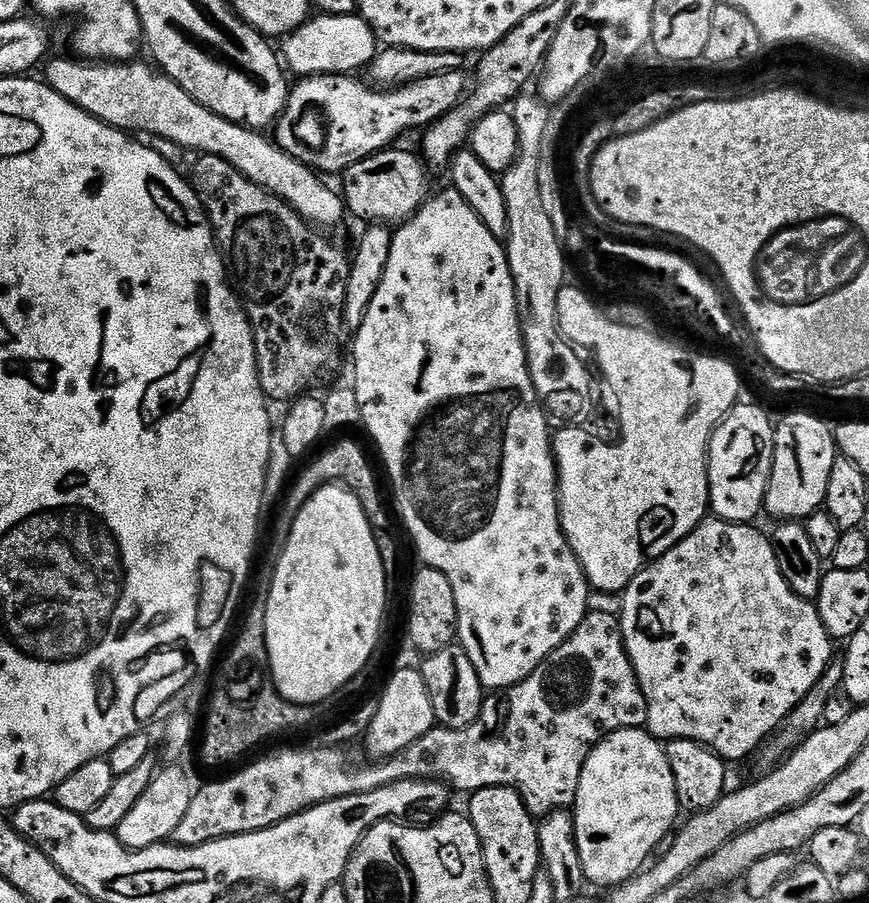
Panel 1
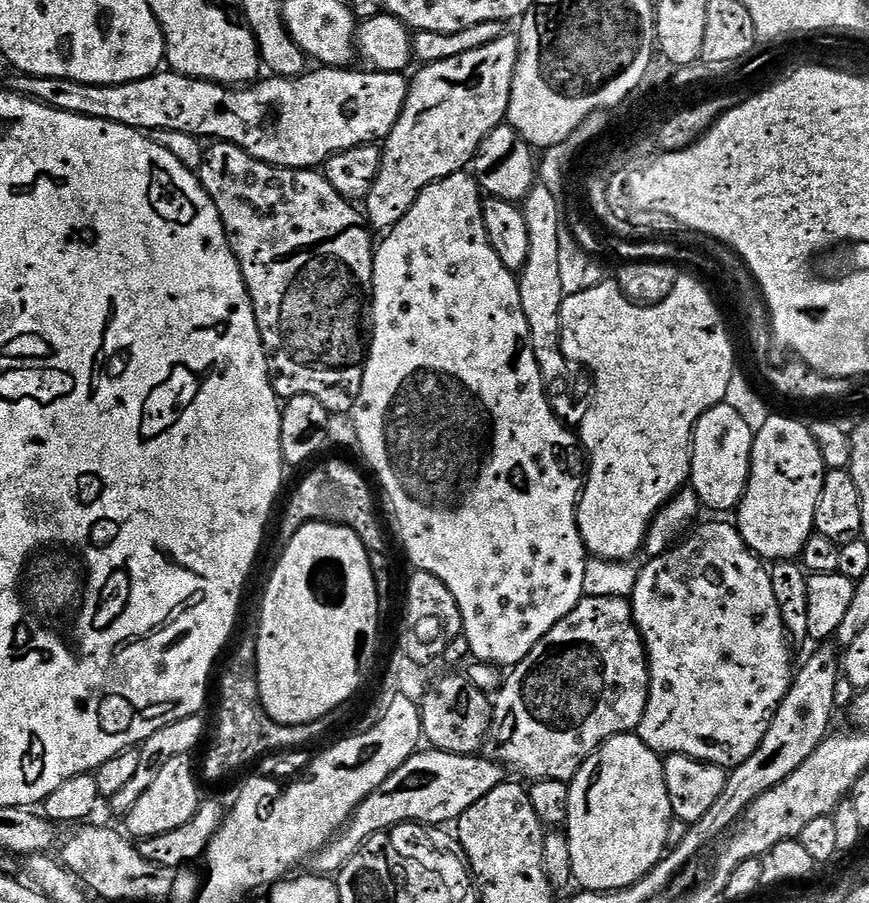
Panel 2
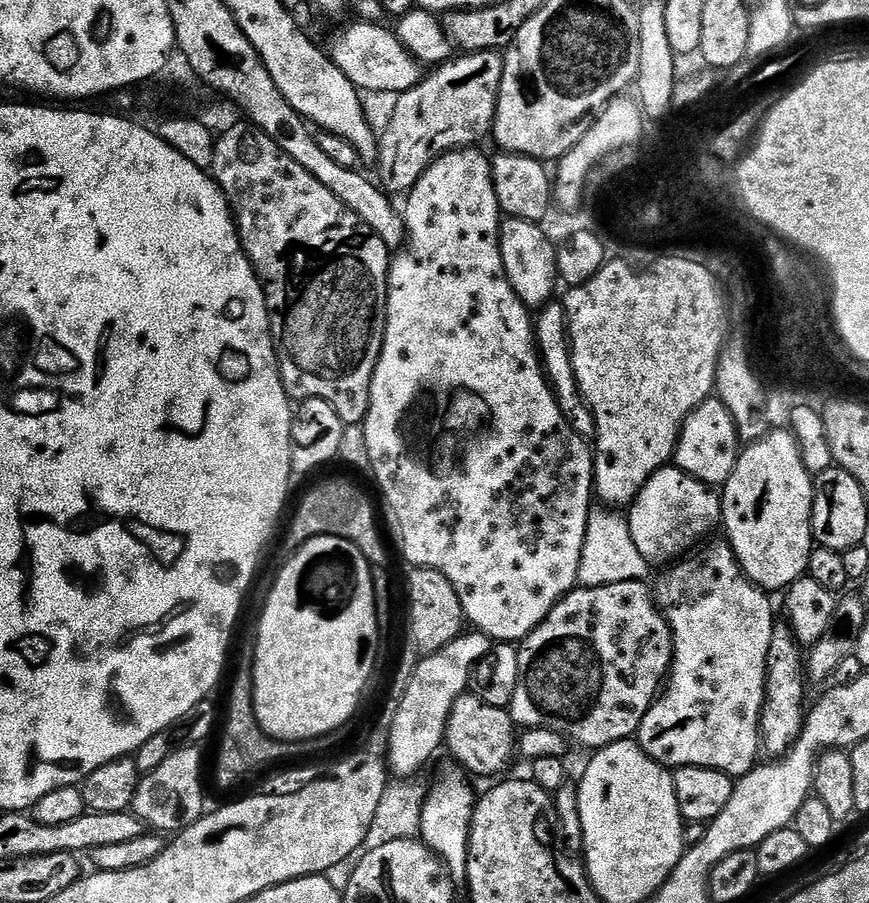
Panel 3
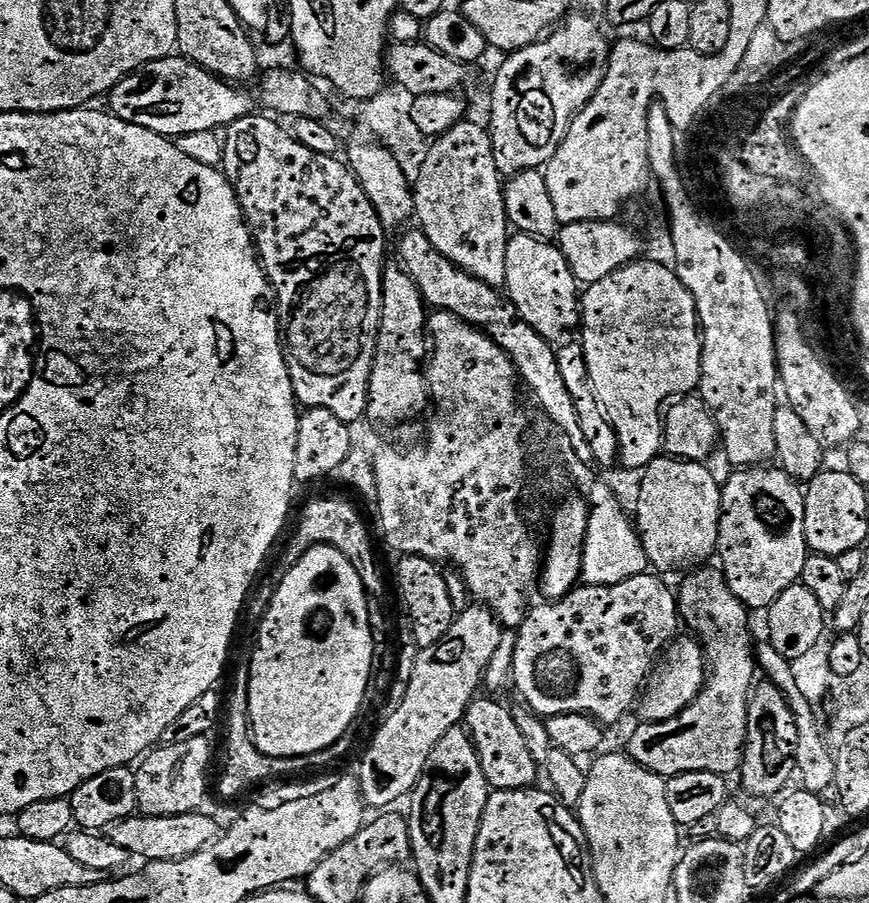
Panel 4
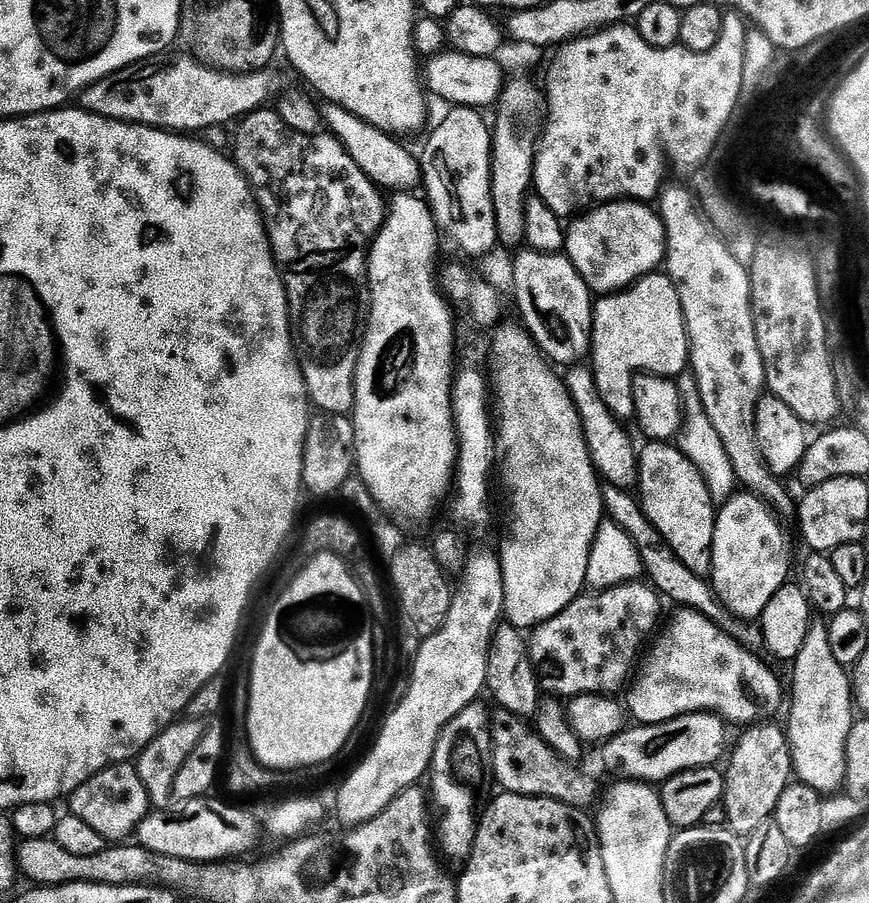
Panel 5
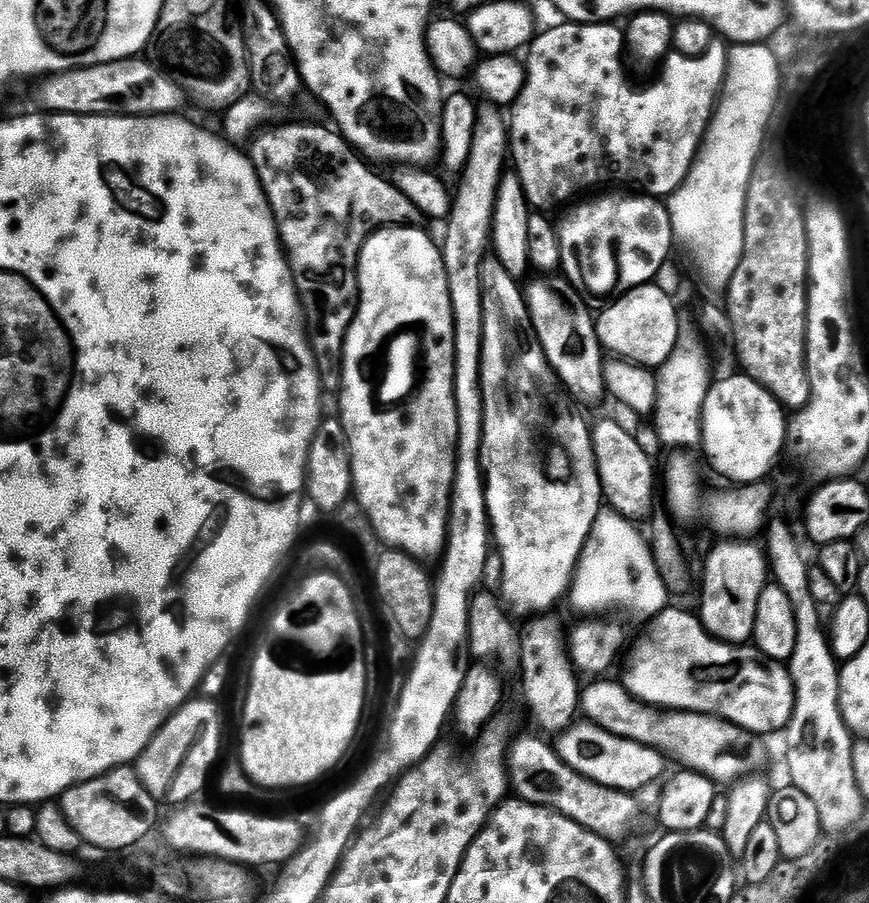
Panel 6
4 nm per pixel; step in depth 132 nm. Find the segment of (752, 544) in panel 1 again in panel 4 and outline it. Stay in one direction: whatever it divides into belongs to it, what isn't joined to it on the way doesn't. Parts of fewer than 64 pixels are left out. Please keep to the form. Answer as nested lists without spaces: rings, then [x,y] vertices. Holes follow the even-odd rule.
[[[710,566],[689,571],[692,573],[681,582],[680,616],[703,641],[702,647],[710,661],[710,675],[695,702],[669,720],[641,723],[641,728],[633,730],[626,747],[634,763],[665,778],[683,772],[735,773],[744,754],[750,689],[758,676],[753,649],[751,646],[748,649],[748,628],[744,625],[750,612],[728,588],[723,571],[716,566],[706,567]]]

